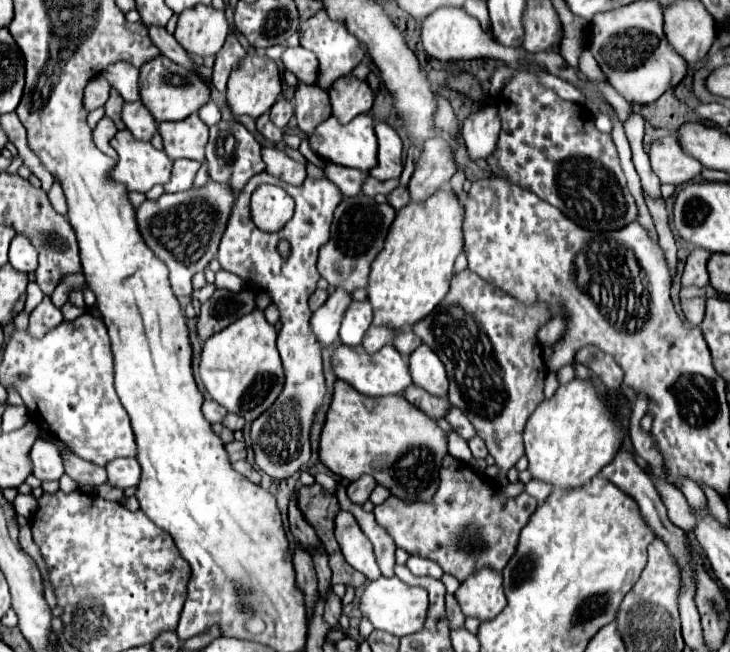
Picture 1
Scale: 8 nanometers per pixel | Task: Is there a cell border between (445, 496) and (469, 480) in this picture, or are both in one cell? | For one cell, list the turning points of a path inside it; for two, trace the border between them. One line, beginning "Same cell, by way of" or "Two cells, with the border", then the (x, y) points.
Same cell, by way of (457, 486)

